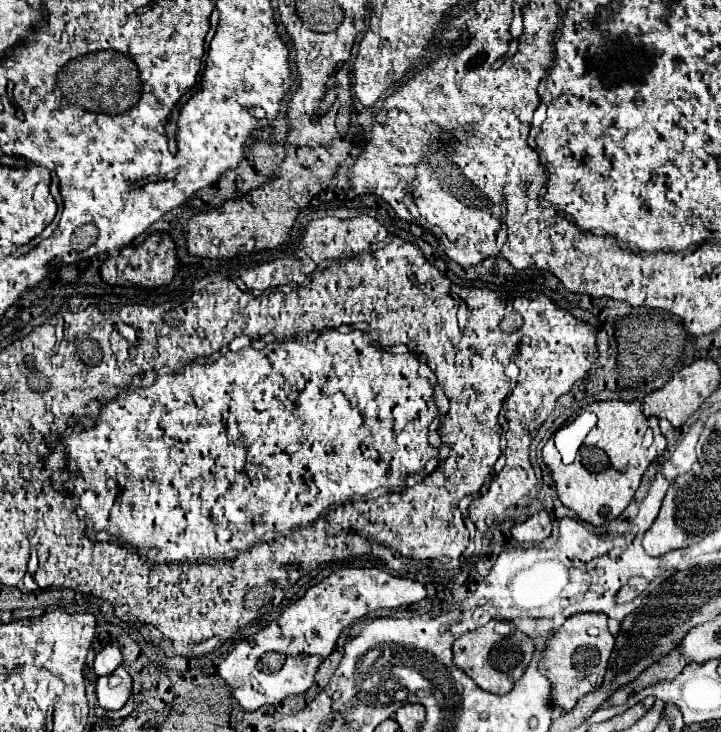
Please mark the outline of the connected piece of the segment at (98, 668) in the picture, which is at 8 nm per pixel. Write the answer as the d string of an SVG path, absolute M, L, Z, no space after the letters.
M108 644L96 654L96 658L94 658L94 672L98 676L108 676L120 666L120 662L122 662L122 654L120 654L118 646Z

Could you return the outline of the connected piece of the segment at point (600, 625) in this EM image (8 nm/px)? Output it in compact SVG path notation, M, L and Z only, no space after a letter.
M582 612L570 616L558 630L554 630L540 662L538 670L552 680L556 706L568 712L582 696L602 684L608 658L614 650L614 636L608 630L608 616L600 612Z

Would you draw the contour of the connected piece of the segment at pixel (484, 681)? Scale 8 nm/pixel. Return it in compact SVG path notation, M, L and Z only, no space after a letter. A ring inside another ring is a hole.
M490 620L466 632L454 642L454 664L462 668L480 688L492 694L506 694L522 678L534 654L534 640L520 632L512 620Z

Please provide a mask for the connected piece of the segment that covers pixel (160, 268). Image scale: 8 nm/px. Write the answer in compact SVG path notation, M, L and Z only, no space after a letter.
M154 232L150 234L140 246L128 246L124 248L116 258L108 258L102 268L102 280L108 284L118 284L118 286L128 286L128 284L136 284L136 286L144 286L144 288L156 288L156 286L166 286L174 274L176 274L176 248L174 242L168 234L160 234Z

